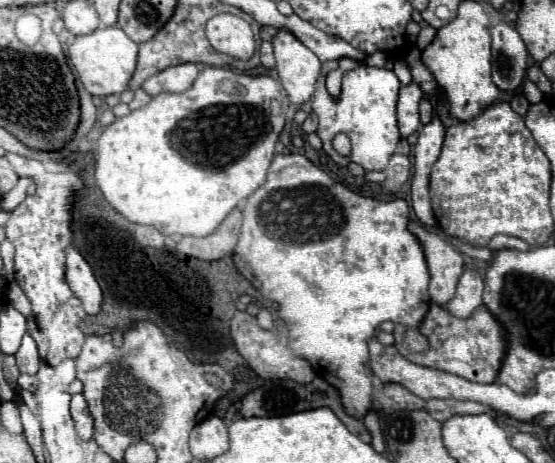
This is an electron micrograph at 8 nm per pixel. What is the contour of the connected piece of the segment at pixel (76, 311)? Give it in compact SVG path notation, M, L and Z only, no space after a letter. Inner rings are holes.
M72 297L68 299L54 317L40 323L42 331L50 341L48 365L58 365L64 359L76 359L84 345L84 333L80 331L80 321L86 317L82 303Z

